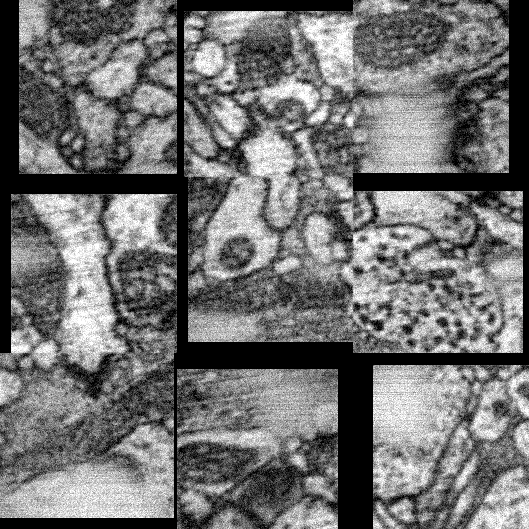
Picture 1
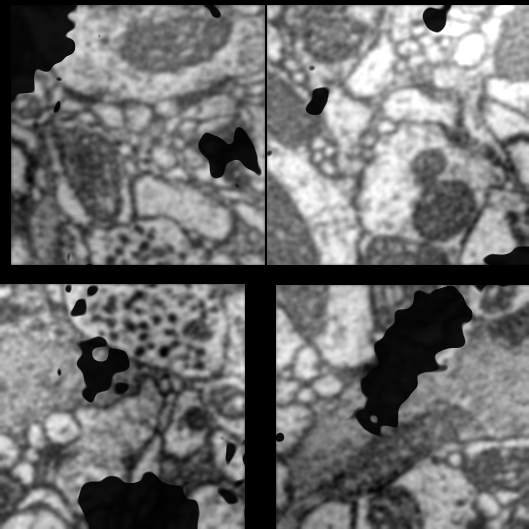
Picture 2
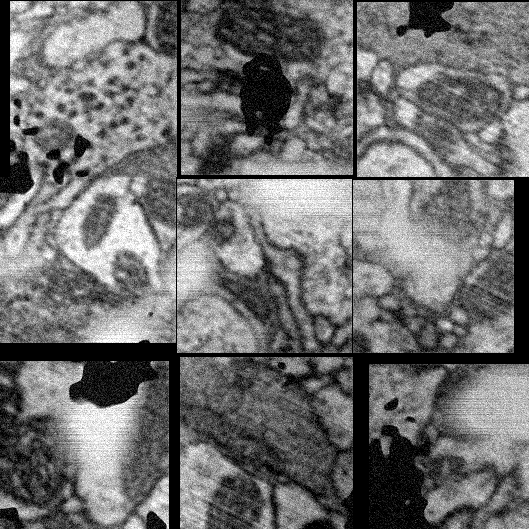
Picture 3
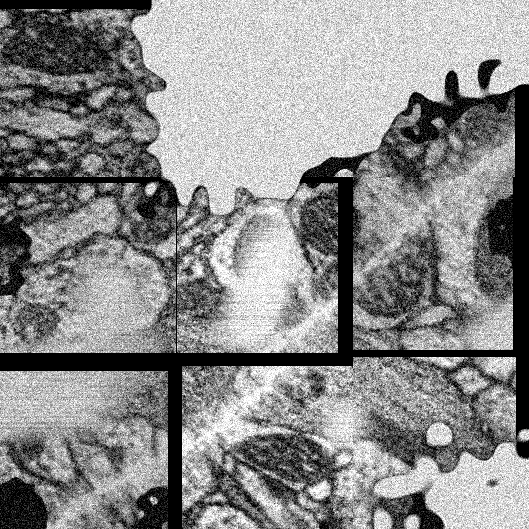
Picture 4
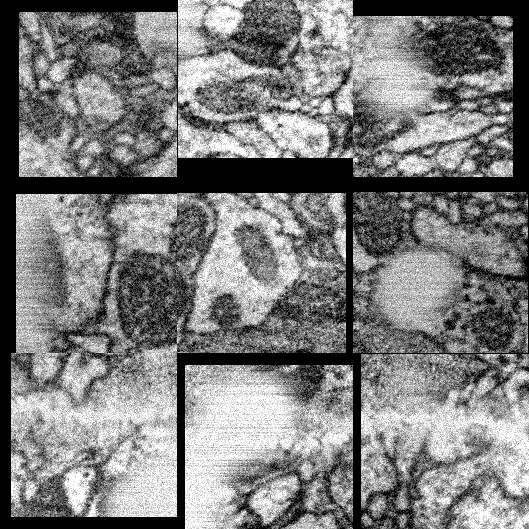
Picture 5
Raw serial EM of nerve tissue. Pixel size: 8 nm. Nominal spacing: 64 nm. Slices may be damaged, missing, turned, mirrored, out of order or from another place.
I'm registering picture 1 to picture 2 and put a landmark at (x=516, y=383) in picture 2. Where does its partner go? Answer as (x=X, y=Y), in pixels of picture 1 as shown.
(x=226, y=379)

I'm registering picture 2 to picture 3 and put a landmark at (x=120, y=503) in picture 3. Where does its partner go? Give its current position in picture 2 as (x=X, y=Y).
(x=322, y=339)

